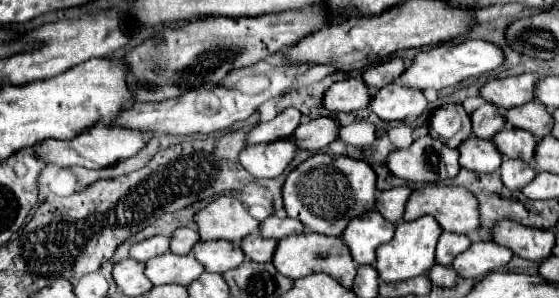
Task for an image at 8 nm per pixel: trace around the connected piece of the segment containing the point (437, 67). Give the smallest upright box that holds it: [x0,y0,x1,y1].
[399,38,503,102]

